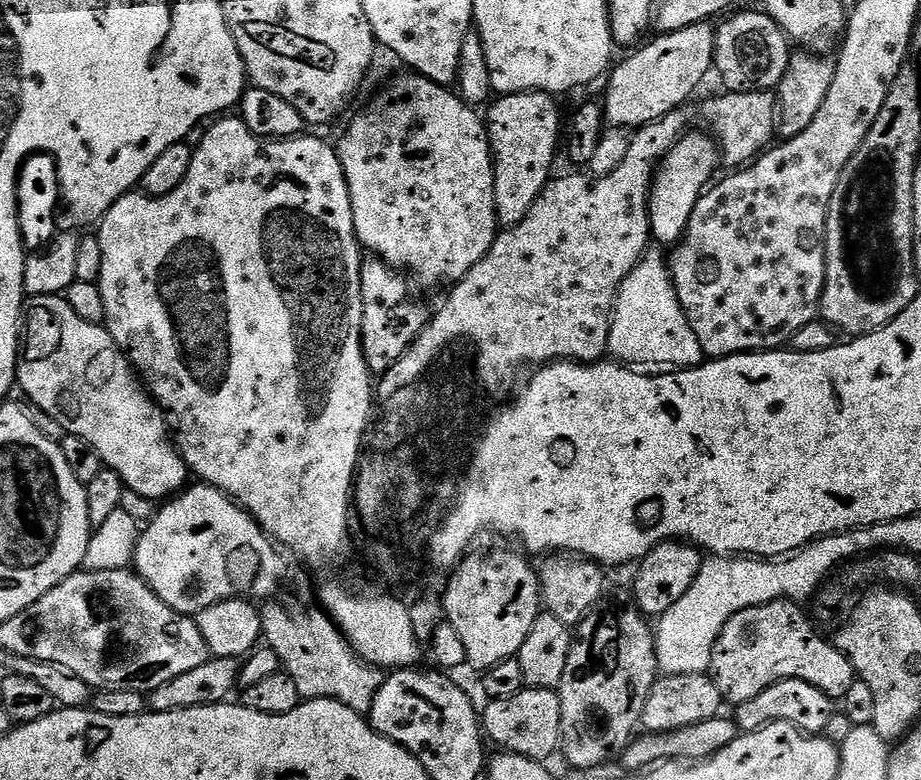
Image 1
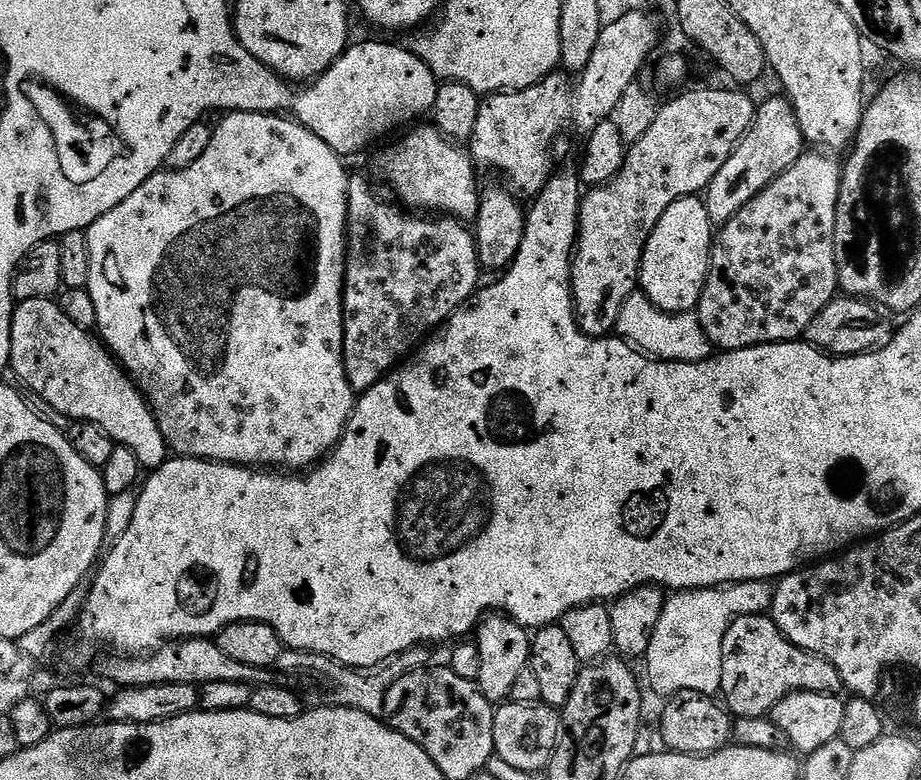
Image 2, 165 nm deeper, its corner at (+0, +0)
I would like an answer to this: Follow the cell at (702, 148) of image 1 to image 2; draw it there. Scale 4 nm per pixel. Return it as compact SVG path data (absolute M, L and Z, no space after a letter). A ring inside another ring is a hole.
M699 195L674 202L658 218L654 234L644 247L640 263L639 291L662 312L691 312L699 309L702 290L706 286L714 225L707 203Z

